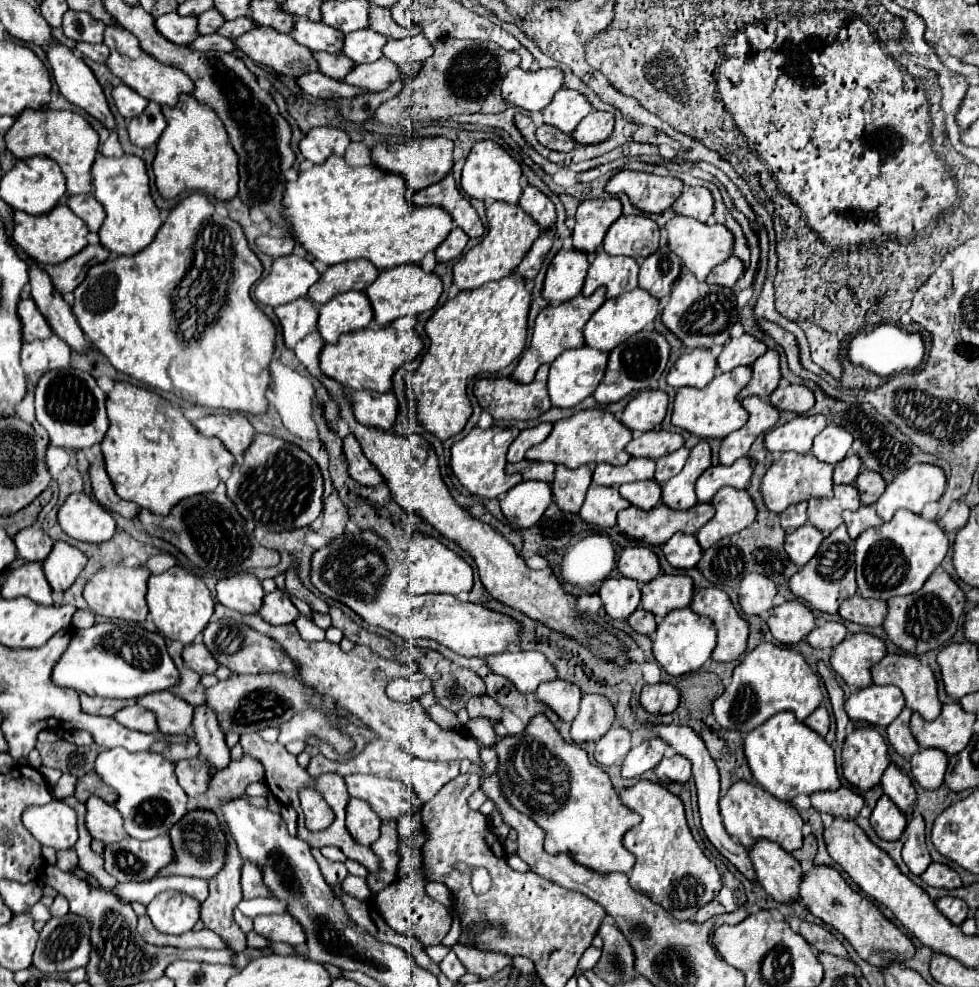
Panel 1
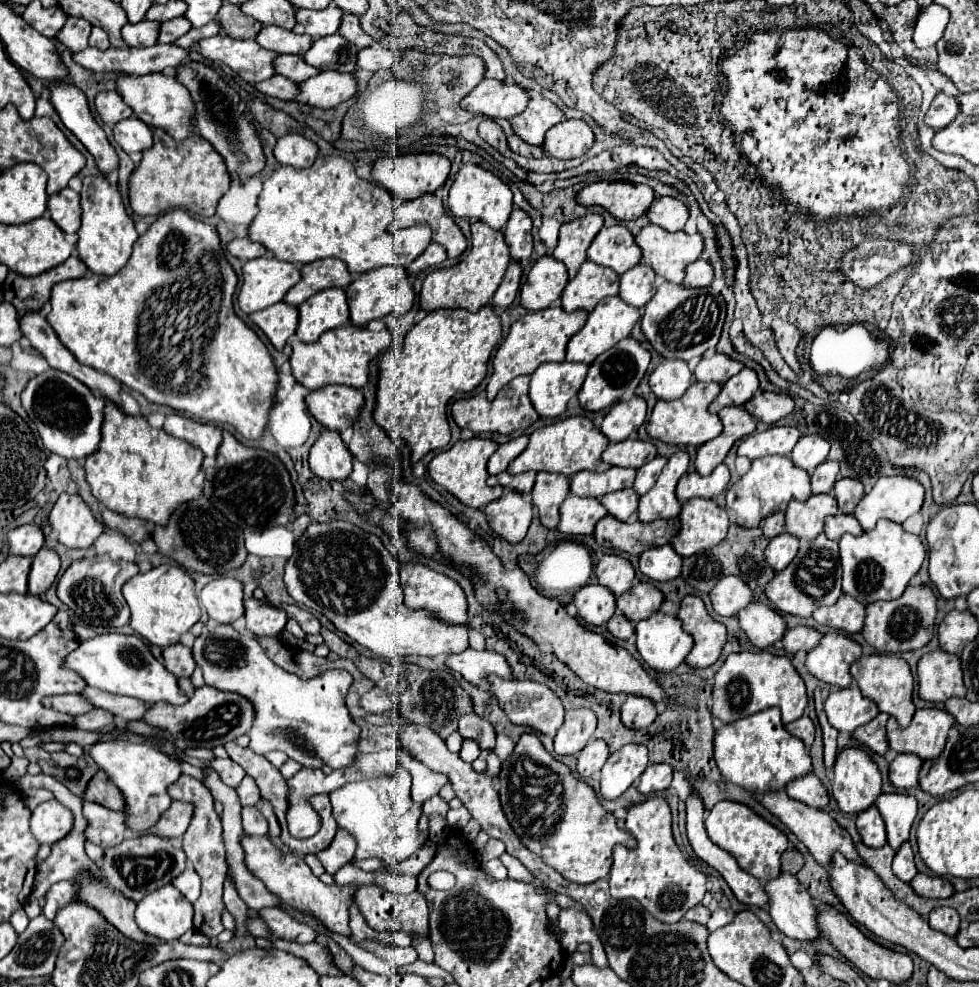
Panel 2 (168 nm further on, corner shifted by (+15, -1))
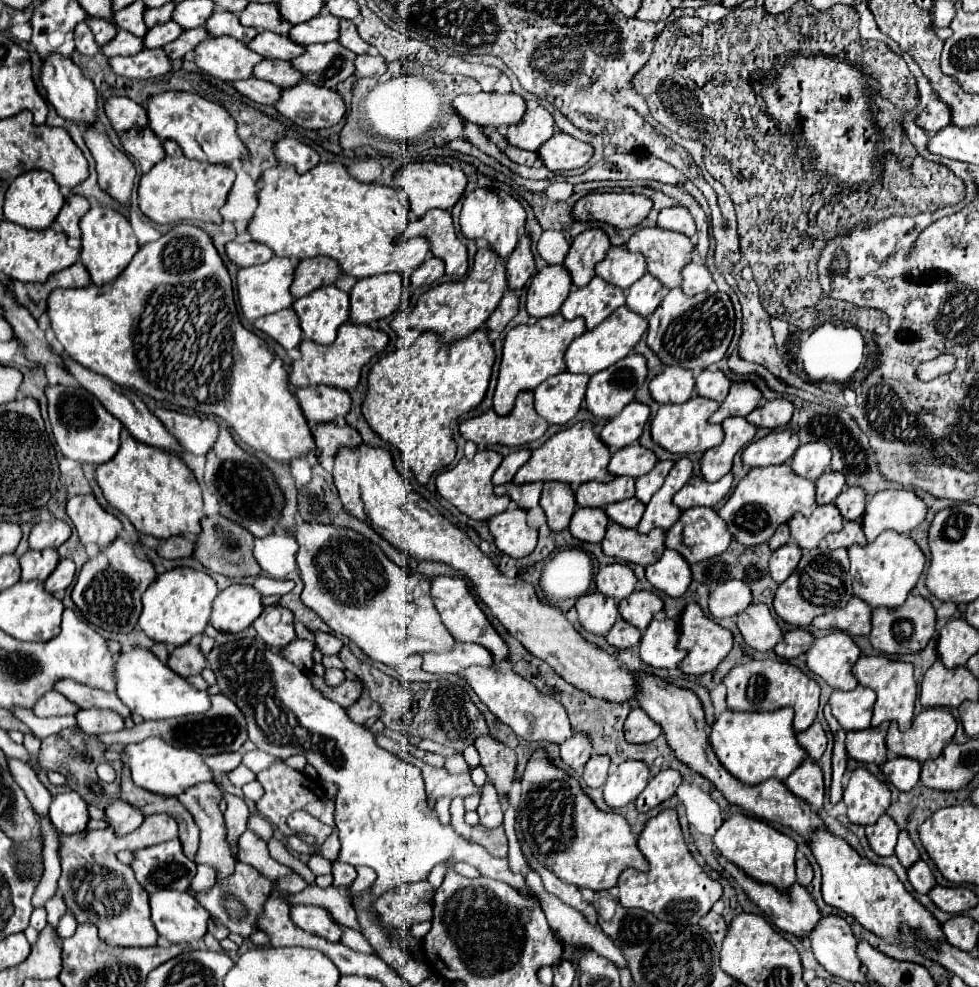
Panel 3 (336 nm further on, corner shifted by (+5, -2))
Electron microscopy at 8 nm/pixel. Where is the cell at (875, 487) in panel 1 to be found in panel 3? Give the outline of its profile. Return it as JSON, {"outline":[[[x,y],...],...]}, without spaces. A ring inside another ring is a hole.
{"outline":[[[849,486],[837,496],[835,506],[841,510],[845,520],[859,520],[865,512],[865,498],[867,494],[861,486]]]}

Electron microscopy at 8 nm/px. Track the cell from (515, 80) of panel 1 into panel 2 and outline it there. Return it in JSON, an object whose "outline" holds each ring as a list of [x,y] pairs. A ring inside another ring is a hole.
{"outline":[[[483,79],[469,95],[461,99],[461,107],[491,119],[511,119],[529,103],[527,91],[519,85],[507,85],[495,79]]]}

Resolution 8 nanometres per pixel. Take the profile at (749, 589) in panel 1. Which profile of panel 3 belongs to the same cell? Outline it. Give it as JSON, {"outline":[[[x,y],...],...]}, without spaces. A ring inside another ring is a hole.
{"outline":[[[731,580],[719,584],[709,596],[709,610],[715,618],[727,618],[741,614],[753,602],[751,588],[745,582]]]}

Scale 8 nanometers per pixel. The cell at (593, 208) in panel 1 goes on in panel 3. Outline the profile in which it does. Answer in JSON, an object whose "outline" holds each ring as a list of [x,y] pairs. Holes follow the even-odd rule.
{"outline":[[[589,228],[589,230],[585,230],[585,232],[581,232],[575,240],[573,240],[573,244],[571,244],[571,248],[569,248],[569,254],[565,256],[565,268],[569,270],[569,274],[571,274],[571,278],[573,278],[573,284],[575,286],[585,286],[587,282],[591,282],[591,278],[595,276],[595,262],[599,262],[599,260],[603,260],[603,254],[609,250],[609,236],[601,230],[601,228]]]}

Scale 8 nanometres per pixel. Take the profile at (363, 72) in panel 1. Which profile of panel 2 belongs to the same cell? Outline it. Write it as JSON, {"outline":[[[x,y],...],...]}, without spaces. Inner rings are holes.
{"outline":[[[321,71],[315,77],[299,83],[299,93],[293,101],[309,103],[319,109],[333,109],[355,95],[355,79],[349,73]]]}

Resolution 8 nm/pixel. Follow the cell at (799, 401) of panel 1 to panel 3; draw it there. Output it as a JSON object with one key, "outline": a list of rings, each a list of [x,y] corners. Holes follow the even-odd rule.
{"outline":[[[775,398],[775,400],[767,400],[761,406],[757,406],[747,420],[755,426],[765,426],[765,428],[781,428],[785,424],[789,424],[791,416],[795,412],[795,406],[791,400],[787,398]]]}

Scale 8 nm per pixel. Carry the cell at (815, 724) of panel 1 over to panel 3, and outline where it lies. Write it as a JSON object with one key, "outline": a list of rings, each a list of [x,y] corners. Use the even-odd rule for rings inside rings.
{"outline":[[[815,720],[807,730],[803,730],[803,732],[797,734],[797,742],[807,750],[807,754],[809,754],[813,760],[819,760],[821,754],[825,752],[827,736],[825,736],[823,726]]]}

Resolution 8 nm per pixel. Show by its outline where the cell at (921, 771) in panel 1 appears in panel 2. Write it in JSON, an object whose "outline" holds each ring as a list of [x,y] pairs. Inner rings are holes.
{"outline":[[[897,755],[889,765],[889,781],[897,789],[911,789],[919,783],[921,759],[917,755]]]}

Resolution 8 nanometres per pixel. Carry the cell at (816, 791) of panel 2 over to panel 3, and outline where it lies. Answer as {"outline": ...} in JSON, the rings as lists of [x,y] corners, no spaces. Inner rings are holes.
{"outline":[[[807,758],[787,780],[785,786],[799,798],[811,804],[813,810],[823,808],[825,800],[825,784],[823,784],[823,772],[819,764],[811,758]]]}

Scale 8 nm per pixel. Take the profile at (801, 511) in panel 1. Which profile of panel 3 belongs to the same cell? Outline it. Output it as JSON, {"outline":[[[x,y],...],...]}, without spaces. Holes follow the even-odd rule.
{"outline":[[[781,524],[781,526],[779,526],[779,530],[775,530],[775,534],[771,536],[771,540],[769,540],[769,546],[771,546],[771,550],[777,550],[779,546],[787,544],[789,540],[791,540],[789,526],[787,526],[787,524]]]}

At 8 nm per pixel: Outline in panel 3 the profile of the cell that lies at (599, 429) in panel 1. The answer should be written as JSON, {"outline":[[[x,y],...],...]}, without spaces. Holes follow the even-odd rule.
{"outline":[[[577,422],[571,428],[559,430],[557,434],[553,434],[543,446],[535,448],[529,462],[523,464],[519,468],[519,472],[515,474],[515,482],[517,484],[525,484],[525,482],[547,482],[547,480],[559,480],[559,482],[567,482],[573,488],[577,488],[579,484],[587,482],[587,480],[601,480],[601,482],[609,482],[613,476],[607,472],[607,464],[611,460],[611,452],[609,446],[603,444],[603,440],[593,432],[593,424],[591,422]]]}

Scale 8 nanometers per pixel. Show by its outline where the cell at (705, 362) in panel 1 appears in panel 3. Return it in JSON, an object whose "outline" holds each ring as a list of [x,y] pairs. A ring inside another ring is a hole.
{"outline":[[[667,366],[649,382],[649,390],[659,404],[681,404],[693,396],[695,378],[687,368]]]}

